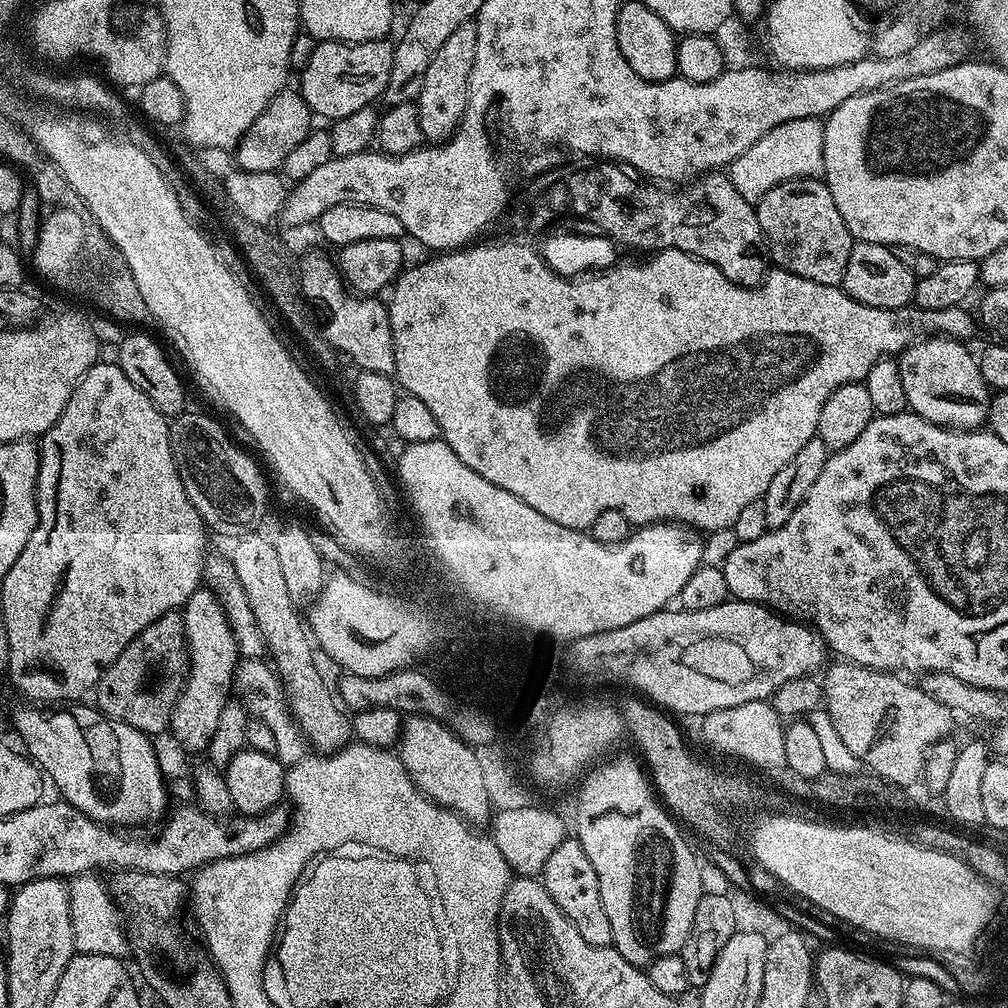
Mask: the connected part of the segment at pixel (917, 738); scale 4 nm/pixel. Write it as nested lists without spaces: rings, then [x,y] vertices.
[[[836,662],[822,676],[824,686],[824,704],[826,711],[834,722],[834,730],[838,730],[838,738],[846,745],[850,754],[859,758],[861,765],[869,773],[878,775],[892,784],[909,786],[921,779],[924,770],[924,757],[928,748],[939,740],[945,739],[952,728],[954,714],[942,702],[934,702],[930,694],[926,694],[915,683],[907,684],[899,680],[891,671],[879,672],[877,668],[863,668],[851,662]]]

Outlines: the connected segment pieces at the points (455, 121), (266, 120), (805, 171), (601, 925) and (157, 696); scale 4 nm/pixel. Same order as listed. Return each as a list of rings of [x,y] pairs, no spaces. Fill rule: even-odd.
[[[469,22],[458,26],[446,42],[442,42],[438,54],[430,62],[426,70],[426,78],[422,78],[422,90],[414,102],[418,110],[418,122],[422,122],[422,134],[425,141],[443,142],[455,132],[464,116],[468,105],[468,83],[474,66],[474,50],[476,49],[476,25]]]
[[[292,86],[283,90],[254,118],[250,130],[240,140],[234,149],[236,155],[235,167],[241,172],[275,172],[283,169],[286,158],[298,147],[298,142],[306,138],[314,130],[314,117],[310,106],[302,98],[302,94]]]
[[[798,118],[774,126],[746,154],[733,160],[726,175],[731,180],[734,190],[742,198],[750,201],[760,200],[766,190],[774,190],[782,182],[791,180],[811,180],[819,177],[824,170],[824,125],[816,118]]]
[[[565,838],[550,854],[542,873],[544,889],[554,898],[558,910],[570,918],[574,930],[586,938],[590,946],[609,947],[612,942],[612,931],[610,930],[610,918],[606,918],[606,910],[602,906],[602,894],[598,890],[598,874],[594,866],[590,866],[590,858],[586,858],[586,850],[575,838]]]
[[[179,611],[167,612],[150,622],[150,626],[118,654],[115,662],[104,669],[100,683],[94,689],[95,703],[104,715],[123,718],[140,732],[167,733],[172,723],[172,711],[184,693],[187,681],[188,639],[184,637],[184,622]]]

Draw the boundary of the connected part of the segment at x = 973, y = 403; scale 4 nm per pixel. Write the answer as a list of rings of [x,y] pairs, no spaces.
[[[933,335],[923,337],[899,355],[899,369],[902,375],[902,386],[905,387],[908,407],[922,419],[934,425],[953,430],[980,430],[987,425],[988,408],[992,405],[992,396],[988,383],[980,369],[980,361],[968,353],[967,343]]]

